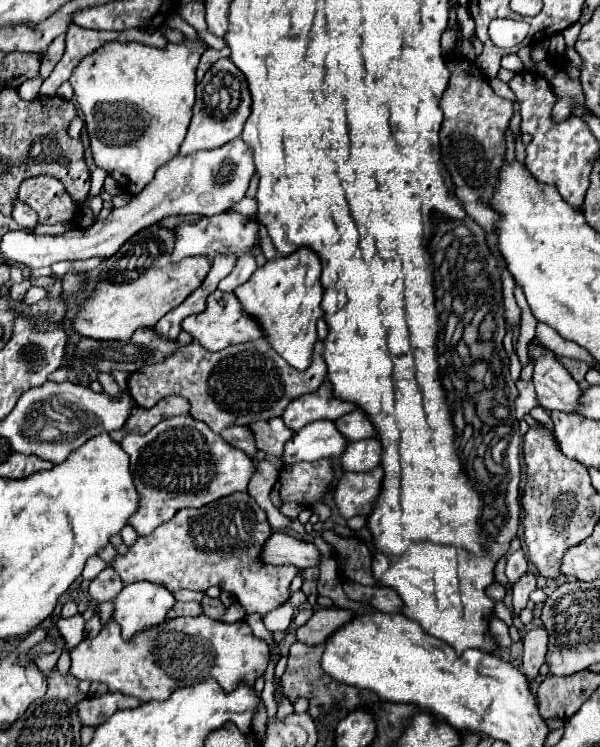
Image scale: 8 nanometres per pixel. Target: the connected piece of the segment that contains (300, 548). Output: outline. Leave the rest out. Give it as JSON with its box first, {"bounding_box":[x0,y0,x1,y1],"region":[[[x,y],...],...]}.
{"bounding_box":[260,533,320,569],"region":[[[272,533],[260,551],[260,561],[268,565],[294,565],[298,569],[318,567],[320,551],[314,543],[298,539],[290,533]]]}

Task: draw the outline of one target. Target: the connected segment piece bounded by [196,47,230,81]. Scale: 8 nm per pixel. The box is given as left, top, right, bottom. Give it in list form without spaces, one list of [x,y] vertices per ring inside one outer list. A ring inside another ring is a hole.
[[[224,47],[222,51],[216,51],[216,49],[206,49],[206,53],[202,55],[202,59],[200,59],[200,65],[198,65],[198,71],[196,71],[196,75],[198,75],[198,81],[204,77],[204,73],[220,59],[220,57],[228,57],[230,55],[230,51],[228,51],[228,47]]]

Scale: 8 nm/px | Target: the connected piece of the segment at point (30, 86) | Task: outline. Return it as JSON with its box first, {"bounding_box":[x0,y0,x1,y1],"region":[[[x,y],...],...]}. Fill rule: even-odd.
{"bounding_box":[17,75,44,101],"region":[[[40,75],[33,79],[28,79],[17,88],[17,91],[24,100],[31,101],[39,96],[42,81],[44,81],[44,79],[42,79]]]}

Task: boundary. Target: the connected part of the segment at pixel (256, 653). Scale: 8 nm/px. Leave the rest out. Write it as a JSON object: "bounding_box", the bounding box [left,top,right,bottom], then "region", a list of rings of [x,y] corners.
{"bounding_box":[70,615,270,703],"region":[[[206,615],[168,619],[148,631],[142,631],[132,641],[122,641],[121,629],[110,619],[104,629],[92,639],[70,649],[70,673],[76,679],[106,683],[110,691],[120,691],[138,697],[142,703],[166,701],[176,689],[190,687],[202,679],[216,679],[230,693],[240,683],[254,685],[264,675],[270,659],[268,645],[256,639],[248,623],[220,623]]]}

